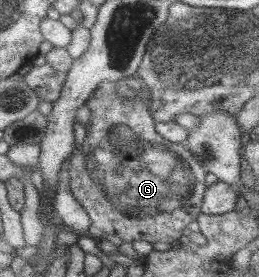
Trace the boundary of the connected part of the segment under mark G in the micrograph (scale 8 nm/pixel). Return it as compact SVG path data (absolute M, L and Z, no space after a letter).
M135 74L121 82L105 82L87 101L91 110L91 133L86 134L81 147L71 157L70 174L75 197L84 205L92 219L92 227L87 234L93 240L104 240L103 233L117 235L124 241L177 242L181 231L196 221L203 211L201 204L208 189L203 182L205 168L192 158L183 143L161 139L155 131L157 121L148 109L151 90L145 79Z

